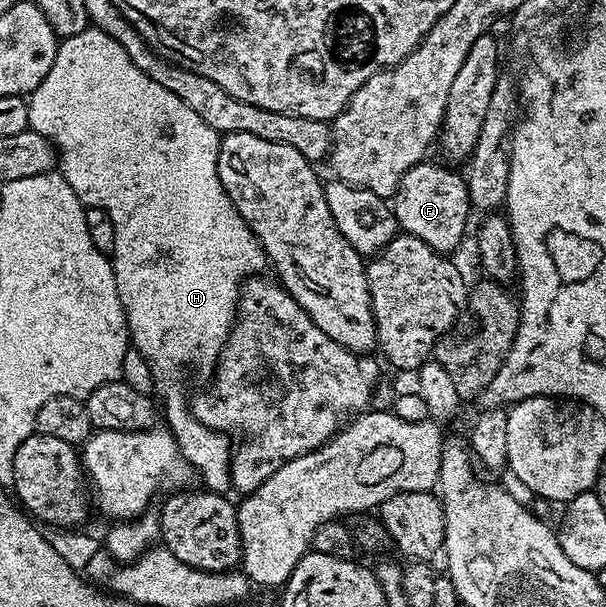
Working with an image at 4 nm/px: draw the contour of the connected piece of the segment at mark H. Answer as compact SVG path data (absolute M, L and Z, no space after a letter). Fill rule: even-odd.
M89 28L78 32L78 36L70 36L69 38L63 39L56 47L56 55L54 56L54 64L50 64L50 72L46 72L46 80L42 80L42 84L38 84L38 88L33 90L30 97L27 99L28 104L28 125L31 130L38 132L42 136L46 136L46 140L50 140L52 145L56 148L58 155L58 170L59 173L64 175L66 184L70 184L70 188L74 188L74 196L78 196L78 200L84 205L84 207L93 206L94 208L102 208L102 212L106 212L106 216L110 216L110 220L114 223L114 248L110 255L110 261L112 263L112 271L114 272L114 280L116 281L116 287L118 288L118 296L122 300L122 308L124 309L124 315L128 321L128 337L131 345L145 358L146 361L152 365L152 374L160 382L172 382L164 390L164 406L162 402L162 418L166 423L169 430L171 430L174 440L178 444L180 454L189 462L192 466L193 471L201 478L203 485L209 490L215 490L217 492L224 492L229 489L230 486L230 463L232 461L232 450L230 449L230 438L229 435L221 434L219 430L212 430L208 426L203 426L199 420L192 414L190 409L190 398L189 395L184 395L184 390L179 386L176 381L184 374L184 369L187 366L197 366L200 370L211 371L215 367L220 354L224 350L224 346L228 342L228 337L232 335L232 328L236 325L236 316L238 313L238 303L240 301L240 285L244 282L244 279L250 278L261 273L260 269L265 269L266 259L264 257L264 249L260 246L260 241L254 236L252 229L246 224L246 220L242 220L242 216L234 208L234 204L226 192L222 188L222 180L218 180L218 148L220 147L221 135L216 133L214 128L210 128L210 124L206 124L206 120L202 120L202 116L197 116L193 110L186 108L186 104L182 104L182 100L178 100L178 96L174 96L174 92L170 92L170 88L162 88L162 84L158 84L158 80L150 80L150 76L146 76L146 72L142 72L142 68L138 68L134 64L134 60L130 60L130 56L126 56L126 48L122 48L122 44L118 44L118 40L114 40L110 36L106 36L106 32L97 30L95 28Z

